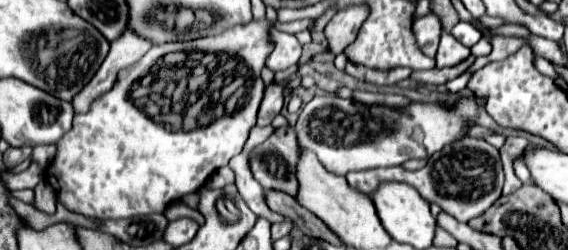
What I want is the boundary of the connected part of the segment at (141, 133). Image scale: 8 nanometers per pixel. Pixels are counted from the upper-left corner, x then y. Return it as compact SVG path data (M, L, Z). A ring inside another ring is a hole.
M264 19L250 21L246 25L228 27L220 35L202 37L194 41L168 41L154 45L138 63L118 73L116 85L104 93L88 113L80 113L74 119L72 129L60 139L58 153L52 165L46 169L48 183L56 189L58 201L70 211L82 213L94 219L126 219L132 215L162 213L168 203L198 191L206 179L228 161L238 155L248 139L248 131L256 123L256 113L264 97L264 83L260 71L266 65L268 55L274 49L270 39L274 23ZM212 47L226 47L222 53L236 55L252 71L252 89L246 103L230 117L220 117L208 125L198 123L192 129L170 129L164 123L148 119L130 101L130 87L136 79L142 79L160 59L170 51L198 49L212 53Z

